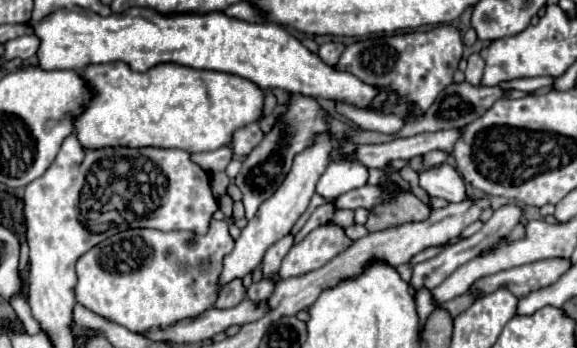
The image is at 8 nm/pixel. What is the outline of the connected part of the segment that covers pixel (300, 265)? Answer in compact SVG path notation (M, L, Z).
M337 225L317 227L299 245L293 245L291 251L285 255L279 269L279 279L297 277L323 267L329 259L345 251L349 243L353 241L345 235L341 227Z

